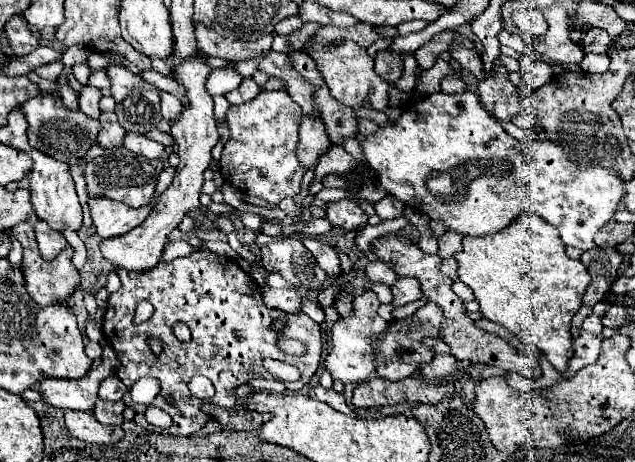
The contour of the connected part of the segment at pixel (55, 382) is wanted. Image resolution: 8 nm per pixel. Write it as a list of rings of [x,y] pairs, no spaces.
[[[105,339],[101,341],[101,345],[107,349],[107,357],[103,357],[99,371],[91,371],[81,379],[41,379],[39,389],[49,405],[59,409],[83,409],[83,411],[93,409],[97,401],[99,383],[105,377],[113,375],[117,367],[117,357],[111,345]]]

